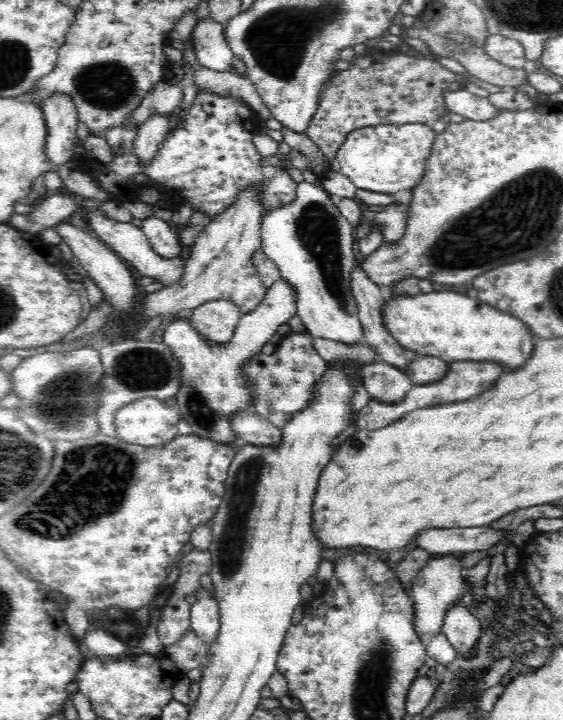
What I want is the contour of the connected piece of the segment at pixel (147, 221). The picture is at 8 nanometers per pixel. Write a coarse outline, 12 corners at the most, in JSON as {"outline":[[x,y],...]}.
{"outline":[[152,214],[141,228],[157,255],[185,252],[178,228]]}

